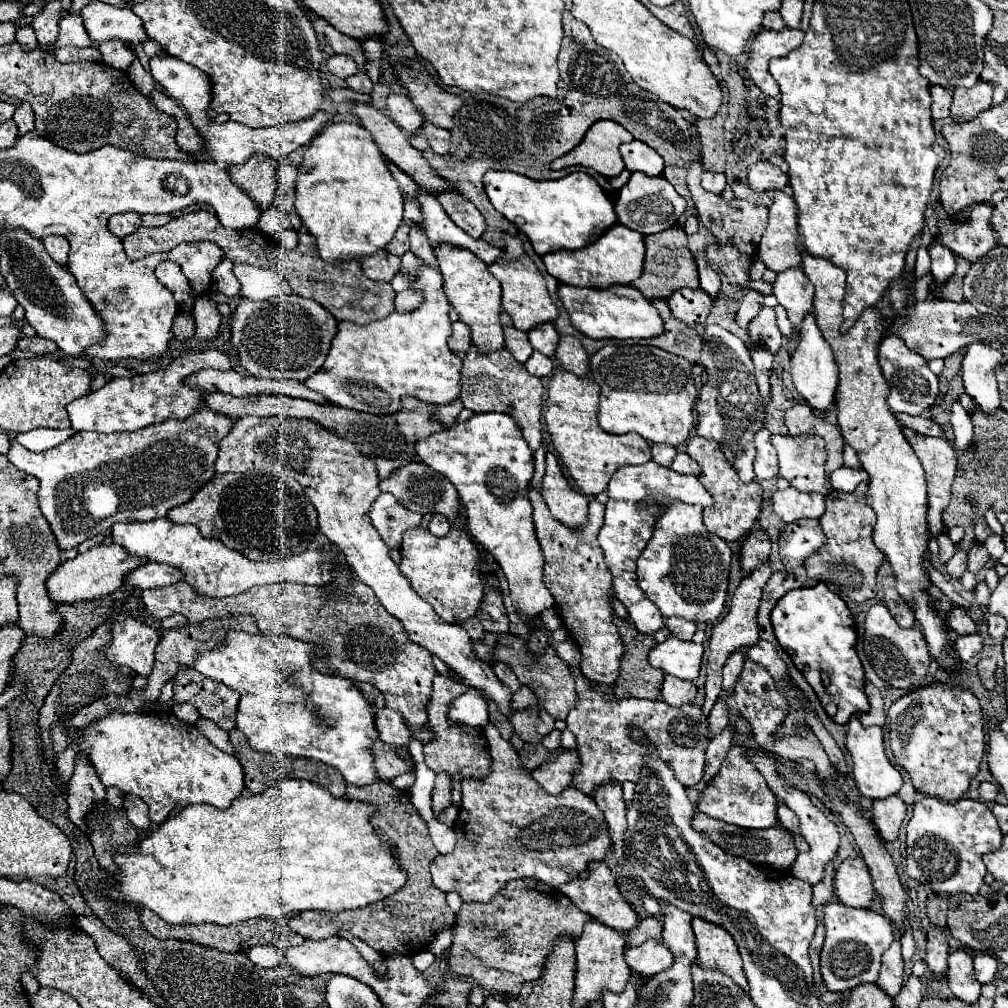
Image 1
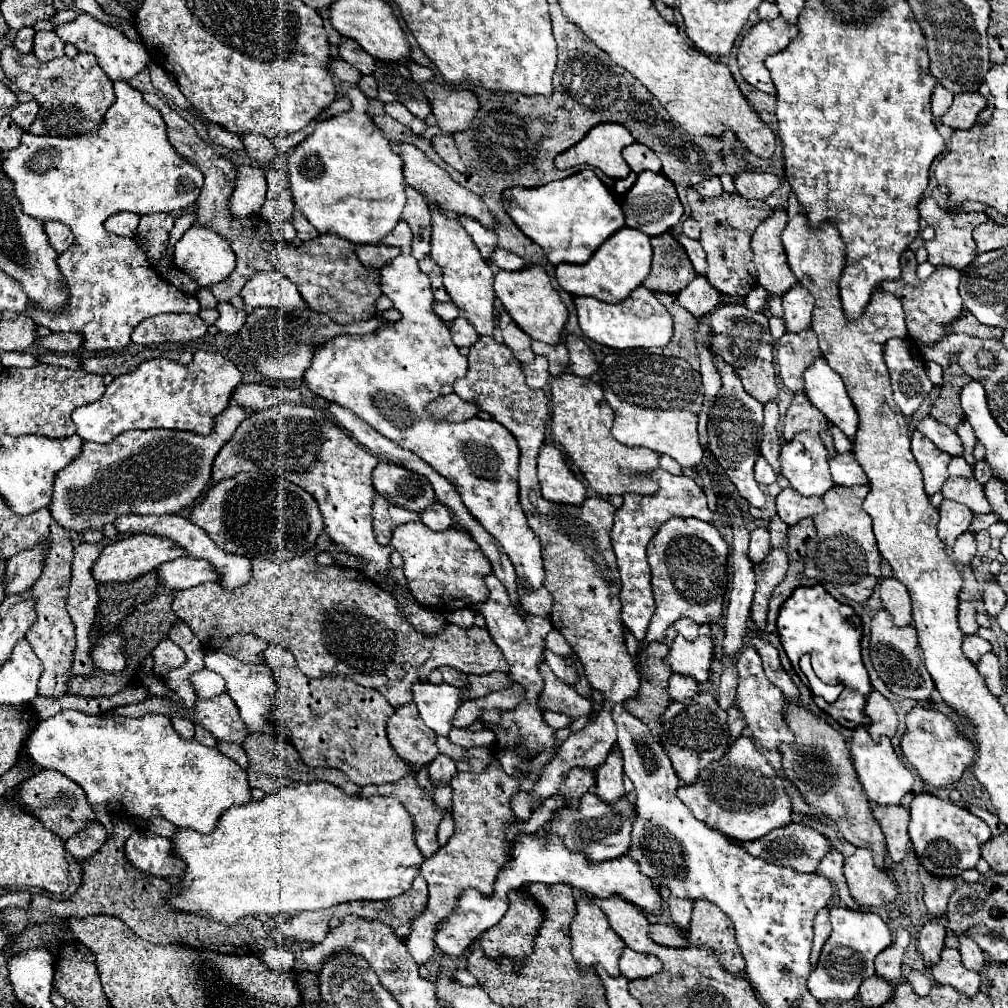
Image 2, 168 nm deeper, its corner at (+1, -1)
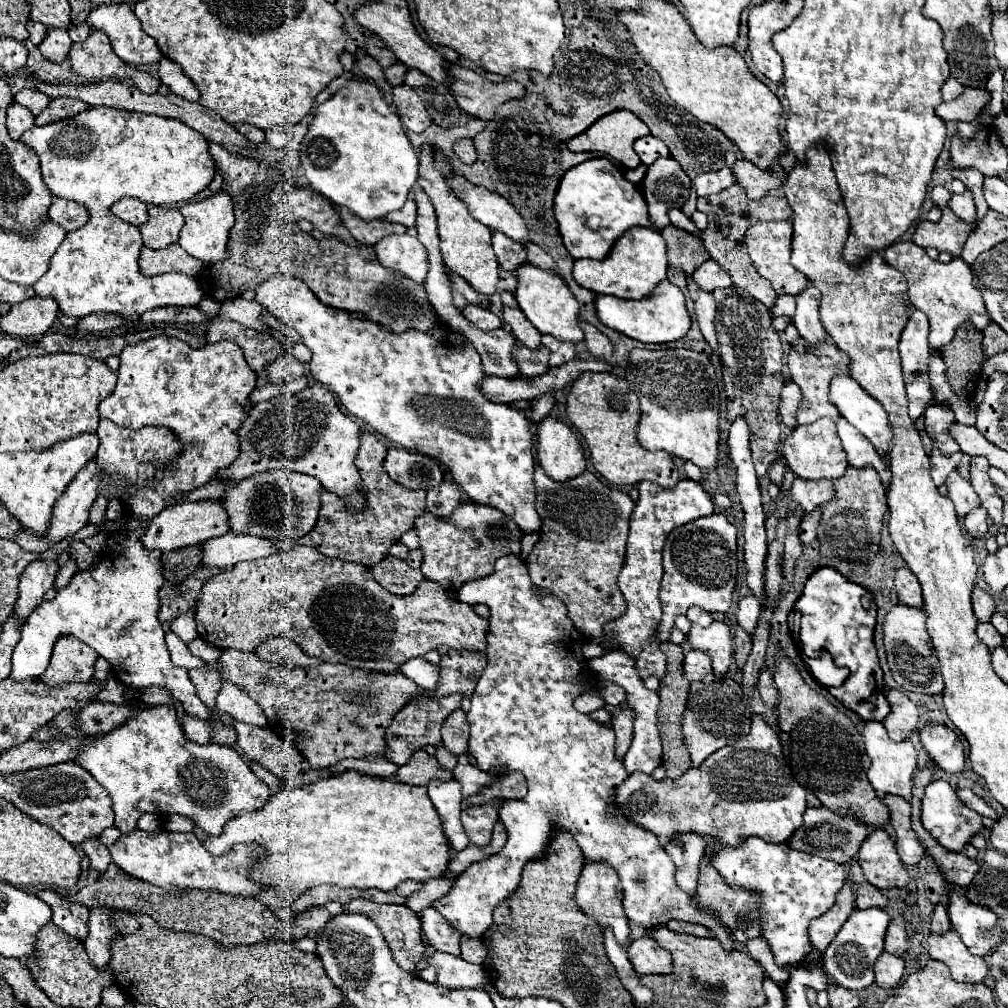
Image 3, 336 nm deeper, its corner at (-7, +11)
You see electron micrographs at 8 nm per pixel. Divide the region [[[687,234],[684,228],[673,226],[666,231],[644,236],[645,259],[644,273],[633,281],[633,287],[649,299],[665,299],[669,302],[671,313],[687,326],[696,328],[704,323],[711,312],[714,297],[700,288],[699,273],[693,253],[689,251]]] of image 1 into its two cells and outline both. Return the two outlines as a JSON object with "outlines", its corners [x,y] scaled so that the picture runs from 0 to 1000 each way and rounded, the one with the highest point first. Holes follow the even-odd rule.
{"outlines":[[[[668,224],[661,229],[639,234],[640,257],[639,271],[628,279],[628,285],[644,297],[660,297],[666,295],[673,287],[694,285],[693,271],[688,251],[684,249],[682,232],[679,226]]],[[[673,287],[666,295],[662,296],[666,311],[673,317],[679,318],[682,323],[690,325],[693,320],[698,320],[705,310],[708,295],[701,292],[698,287]]]]}

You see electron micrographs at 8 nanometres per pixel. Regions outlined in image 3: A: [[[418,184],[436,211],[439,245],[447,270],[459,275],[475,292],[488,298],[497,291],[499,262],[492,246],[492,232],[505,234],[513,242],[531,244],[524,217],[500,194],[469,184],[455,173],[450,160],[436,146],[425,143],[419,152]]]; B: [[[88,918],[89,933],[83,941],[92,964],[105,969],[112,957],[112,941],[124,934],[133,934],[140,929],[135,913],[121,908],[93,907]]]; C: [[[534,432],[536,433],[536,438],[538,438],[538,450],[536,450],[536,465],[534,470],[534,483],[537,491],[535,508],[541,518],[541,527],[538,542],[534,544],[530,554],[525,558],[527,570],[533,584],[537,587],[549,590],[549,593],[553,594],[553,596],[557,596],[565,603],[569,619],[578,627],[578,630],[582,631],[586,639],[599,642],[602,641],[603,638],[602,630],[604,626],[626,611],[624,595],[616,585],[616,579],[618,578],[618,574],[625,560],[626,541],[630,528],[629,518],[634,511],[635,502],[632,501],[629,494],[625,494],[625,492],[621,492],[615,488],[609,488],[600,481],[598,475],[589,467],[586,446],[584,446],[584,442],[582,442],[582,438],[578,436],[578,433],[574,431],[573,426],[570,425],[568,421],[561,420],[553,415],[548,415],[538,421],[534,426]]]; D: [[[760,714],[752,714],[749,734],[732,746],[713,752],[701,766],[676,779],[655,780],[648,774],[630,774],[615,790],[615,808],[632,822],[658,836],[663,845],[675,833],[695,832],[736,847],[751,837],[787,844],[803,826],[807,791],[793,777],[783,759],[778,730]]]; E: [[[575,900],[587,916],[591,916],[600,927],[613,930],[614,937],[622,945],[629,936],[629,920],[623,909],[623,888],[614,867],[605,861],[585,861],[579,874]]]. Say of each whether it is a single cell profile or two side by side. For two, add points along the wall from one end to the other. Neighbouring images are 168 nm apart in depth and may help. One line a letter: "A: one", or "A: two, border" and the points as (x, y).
A: two, border (455, 173), (448, 179), (449, 187), (465, 203), (469, 213), (492, 231)
B: one
C: two, border (536, 464), (546, 474), (558, 481), (569, 479), (589, 467)
D: one
E: one

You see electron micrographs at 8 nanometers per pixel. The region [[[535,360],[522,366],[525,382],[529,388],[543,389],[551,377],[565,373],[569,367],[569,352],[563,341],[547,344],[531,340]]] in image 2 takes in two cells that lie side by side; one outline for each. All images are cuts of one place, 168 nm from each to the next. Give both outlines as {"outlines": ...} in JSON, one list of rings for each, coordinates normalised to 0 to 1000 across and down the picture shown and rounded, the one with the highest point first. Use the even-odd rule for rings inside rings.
{"outlines":[[[[527,337],[527,345],[531,352],[541,353],[544,356],[547,374],[559,371],[563,367],[564,349],[558,337],[549,341]]],[[[531,352],[531,357],[518,365],[525,385],[539,386],[547,378],[545,359],[541,353]]]]}

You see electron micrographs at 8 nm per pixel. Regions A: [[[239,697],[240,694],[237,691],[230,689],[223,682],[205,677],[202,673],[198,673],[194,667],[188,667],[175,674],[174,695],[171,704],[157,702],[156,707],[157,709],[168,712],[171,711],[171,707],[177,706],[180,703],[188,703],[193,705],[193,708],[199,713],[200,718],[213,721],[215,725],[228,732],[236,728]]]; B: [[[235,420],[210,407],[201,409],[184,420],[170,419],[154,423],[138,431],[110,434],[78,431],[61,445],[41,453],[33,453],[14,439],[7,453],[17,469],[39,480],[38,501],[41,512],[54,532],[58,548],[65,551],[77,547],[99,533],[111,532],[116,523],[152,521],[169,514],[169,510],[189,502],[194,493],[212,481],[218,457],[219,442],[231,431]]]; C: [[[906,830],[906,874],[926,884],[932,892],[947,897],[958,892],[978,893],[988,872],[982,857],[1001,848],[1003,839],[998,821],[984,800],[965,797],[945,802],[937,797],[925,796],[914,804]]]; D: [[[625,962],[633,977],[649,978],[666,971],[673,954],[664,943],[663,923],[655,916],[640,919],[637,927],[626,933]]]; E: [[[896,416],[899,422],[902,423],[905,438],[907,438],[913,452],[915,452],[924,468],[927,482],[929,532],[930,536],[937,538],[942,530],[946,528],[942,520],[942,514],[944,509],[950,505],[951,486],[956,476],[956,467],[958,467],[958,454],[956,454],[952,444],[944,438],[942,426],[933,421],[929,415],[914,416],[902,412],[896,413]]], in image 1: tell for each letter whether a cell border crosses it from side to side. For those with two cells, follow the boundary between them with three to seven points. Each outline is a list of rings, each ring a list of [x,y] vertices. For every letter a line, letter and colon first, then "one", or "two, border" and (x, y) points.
A: one
B: one
C: one
D: two, border (663, 942), (649, 939), (638, 945), (627, 945)
E: two, border (903, 427), (906, 426), (928, 436), (943, 438)

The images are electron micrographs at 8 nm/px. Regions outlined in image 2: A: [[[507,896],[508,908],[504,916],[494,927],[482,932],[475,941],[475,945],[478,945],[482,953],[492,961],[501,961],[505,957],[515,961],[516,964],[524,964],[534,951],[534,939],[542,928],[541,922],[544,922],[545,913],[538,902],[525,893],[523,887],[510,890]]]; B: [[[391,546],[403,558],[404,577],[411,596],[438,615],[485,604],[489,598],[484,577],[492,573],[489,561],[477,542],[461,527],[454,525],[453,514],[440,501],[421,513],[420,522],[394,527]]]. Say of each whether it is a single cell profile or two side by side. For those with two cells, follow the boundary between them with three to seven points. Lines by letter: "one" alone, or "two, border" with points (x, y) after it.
A: one
B: two, border (420, 521), (434, 530), (445, 530), (453, 524)

